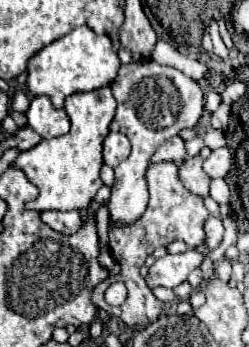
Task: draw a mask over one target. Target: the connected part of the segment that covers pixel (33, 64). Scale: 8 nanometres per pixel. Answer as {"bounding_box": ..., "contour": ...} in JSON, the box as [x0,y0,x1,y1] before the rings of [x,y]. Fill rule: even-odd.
{"bounding_box":[27,25,121,109],"contour":[[[87,25],[73,29],[65,37],[45,45],[33,59],[29,59],[27,67],[27,91],[37,95],[49,95],[55,109],[63,109],[65,97],[79,91],[93,91],[103,85],[113,83],[121,61],[117,53],[111,49],[111,39],[107,35],[97,35]]]}

